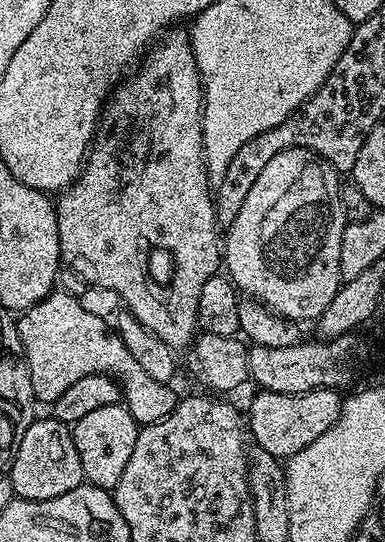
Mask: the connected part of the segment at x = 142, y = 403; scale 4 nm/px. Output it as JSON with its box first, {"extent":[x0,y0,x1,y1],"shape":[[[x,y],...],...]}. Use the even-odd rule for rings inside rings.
{"extent":[16,288,179,427],"shape":[[[61,288],[55,289],[32,308],[21,311],[16,321],[32,380],[32,392],[39,403],[52,404],[64,396],[64,392],[68,392],[76,380],[84,380],[84,376],[108,374],[117,381],[122,402],[132,412],[139,427],[164,420],[164,416],[176,408],[179,391],[174,391],[173,385],[152,380],[152,376],[148,376],[148,372],[136,364],[136,356],[132,356],[117,329],[111,323],[109,326],[100,315],[93,314],[80,299],[65,294]]]}

